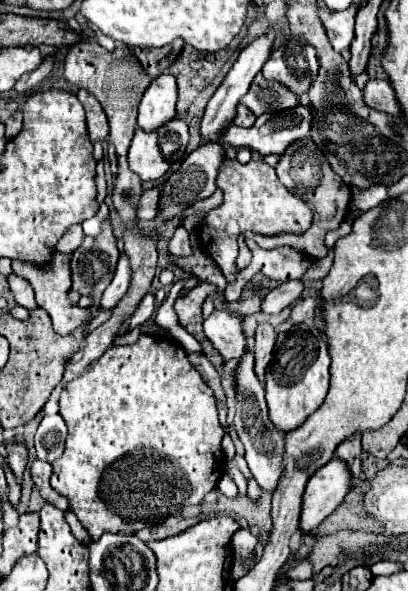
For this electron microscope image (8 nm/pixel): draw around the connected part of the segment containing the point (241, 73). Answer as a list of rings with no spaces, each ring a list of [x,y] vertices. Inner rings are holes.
[[[261,36],[261,38],[253,40],[245,50],[241,50],[237,62],[233,64],[233,68],[229,70],[229,74],[225,76],[225,80],[221,82],[221,86],[215,90],[213,98],[209,100],[209,104],[205,108],[205,116],[201,120],[201,144],[203,142],[219,142],[219,130],[223,130],[223,126],[227,126],[227,122],[233,122],[237,104],[239,104],[241,96],[249,90],[249,84],[253,82],[255,74],[261,72],[263,64],[267,62],[267,58],[271,54],[271,46],[273,46],[273,40]]]

